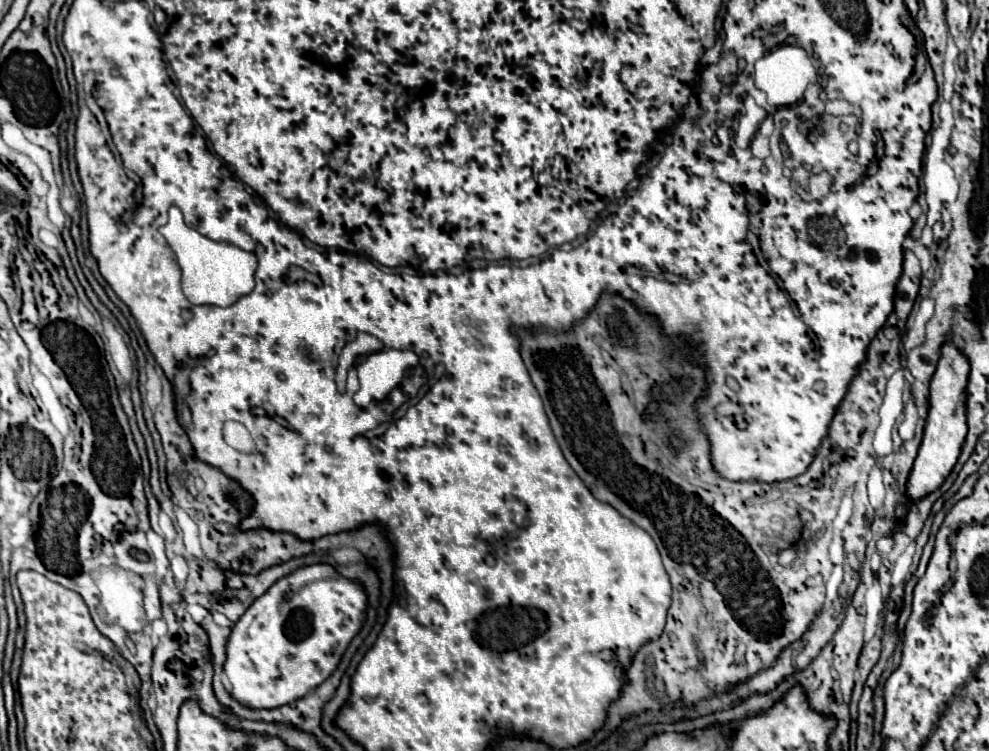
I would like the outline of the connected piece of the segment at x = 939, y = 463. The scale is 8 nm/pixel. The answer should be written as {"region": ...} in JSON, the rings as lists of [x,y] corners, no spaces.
{"region":[[[946,343],[942,347],[942,357],[938,361],[938,369],[930,385],[930,411],[926,417],[924,437],[922,437],[914,467],[910,471],[908,483],[906,483],[908,501],[920,501],[922,497],[936,491],[944,483],[944,479],[950,475],[952,467],[956,465],[960,447],[968,433],[966,393],[964,393],[966,383],[968,383],[968,361],[954,343]]]}

